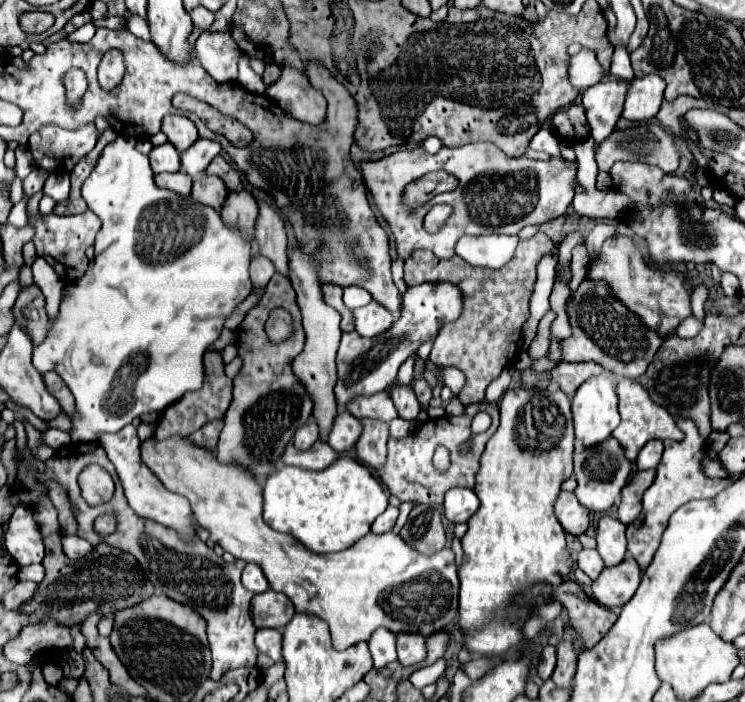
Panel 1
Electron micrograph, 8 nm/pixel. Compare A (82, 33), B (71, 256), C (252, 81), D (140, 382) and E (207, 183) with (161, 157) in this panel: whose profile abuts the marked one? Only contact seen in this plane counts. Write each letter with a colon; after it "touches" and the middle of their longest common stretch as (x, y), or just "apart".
A: apart
B: apart
C: apart
D: touches (149, 164)
E: apart

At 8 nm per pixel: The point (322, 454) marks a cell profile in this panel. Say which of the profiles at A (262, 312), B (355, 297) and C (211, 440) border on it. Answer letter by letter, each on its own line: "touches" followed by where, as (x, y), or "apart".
A: touches (283, 451)
B: apart
C: apart

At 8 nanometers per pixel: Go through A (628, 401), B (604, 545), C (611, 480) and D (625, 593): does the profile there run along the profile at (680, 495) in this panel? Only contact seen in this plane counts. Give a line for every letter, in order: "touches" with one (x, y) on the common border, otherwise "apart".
A: touches (679, 429)
B: touches (626, 540)
C: apart
D: touches (636, 560)

